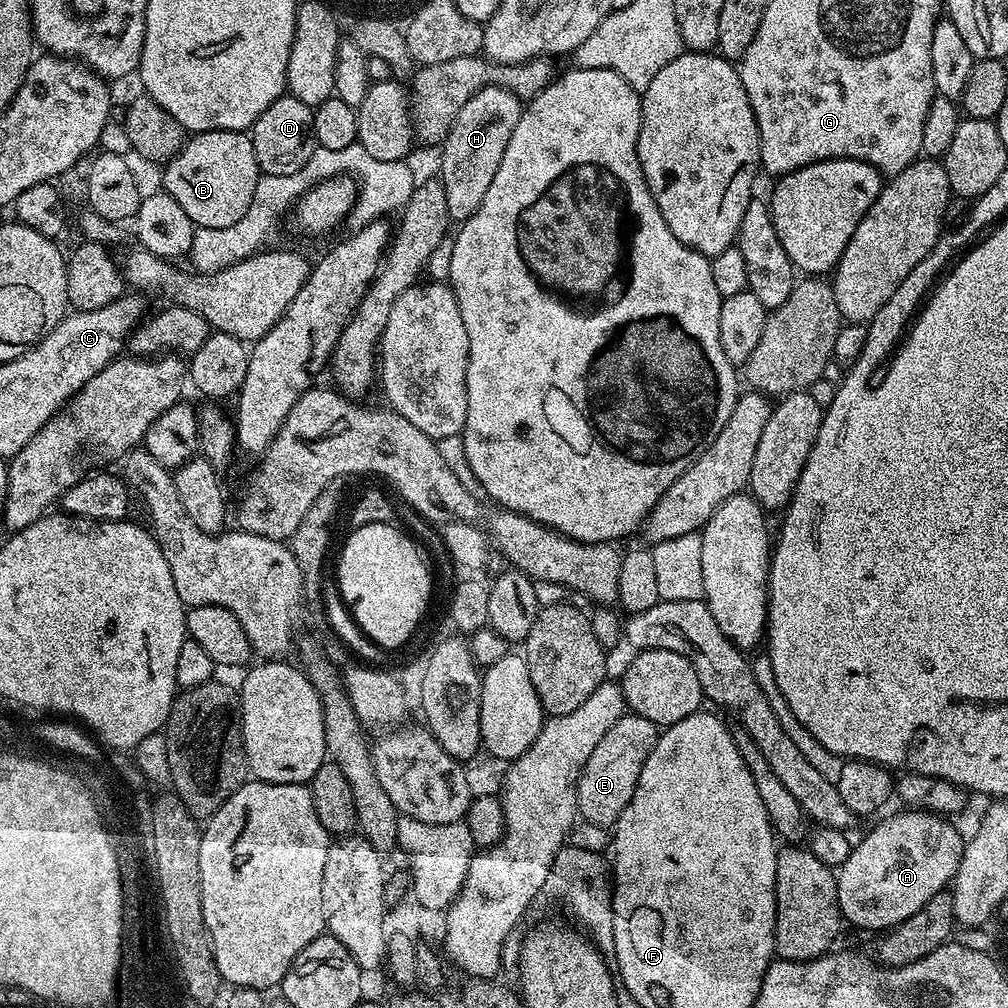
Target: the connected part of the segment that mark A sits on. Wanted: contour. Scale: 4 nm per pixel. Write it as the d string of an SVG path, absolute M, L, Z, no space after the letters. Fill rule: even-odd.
M900 810L897 816L888 816L876 824L860 841L855 841L849 857L836 872L836 889L841 917L856 928L880 932L897 928L910 914L918 914L934 894L945 891L956 879L956 871L964 853L965 837L955 828L951 819L935 812Z

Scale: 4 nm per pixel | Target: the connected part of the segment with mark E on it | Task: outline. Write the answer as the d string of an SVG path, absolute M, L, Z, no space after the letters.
M625 714L594 746L594 754L586 762L580 775L576 791L576 807L579 815L589 824L615 825L616 820L626 810L630 798L634 798L634 786L638 786L638 774L654 750L658 726L646 718L635 714Z

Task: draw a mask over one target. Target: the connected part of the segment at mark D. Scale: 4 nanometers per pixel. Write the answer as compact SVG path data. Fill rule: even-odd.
M291 94L279 96L253 122L250 135L263 175L294 174L294 170L302 170L310 162L310 154L318 147L314 138L314 109L306 106L306 102L298 102Z

